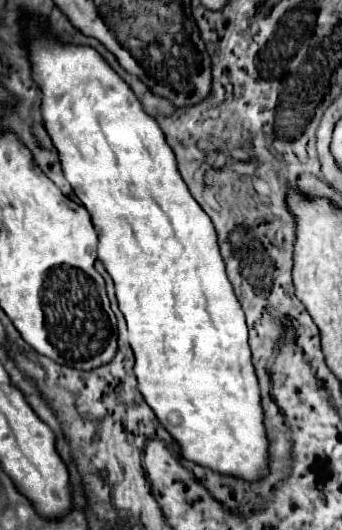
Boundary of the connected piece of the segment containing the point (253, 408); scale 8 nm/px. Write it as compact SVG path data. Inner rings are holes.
M32 26L32 30L34 30L34 40L30 42L28 50L30 50L32 70L34 70L34 80L42 90L42 116L46 122L46 130L48 130L54 146L60 152L62 170L64 170L66 180L72 184L74 194L80 198L84 208L90 212L92 224L98 232L98 242L100 242L98 258L102 260L106 272L112 276L112 280L116 284L118 306L128 322L130 346L132 346L132 352L136 356L134 374L138 380L140 394L144 396L146 404L152 408L152 412L156 414L160 424L180 444L180 454L184 460L190 460L202 468L208 468L212 472L232 476L232 478L238 478L238 480L244 480L250 484L260 482L262 478L266 478L270 474L270 440L268 440L266 426L264 426L264 408L262 408L262 400L260 400L260 386L258 386L256 370L252 366L252 354L248 348L248 328L244 322L244 312L234 296L230 280L226 278L224 262L222 262L222 256L220 256L220 250L216 244L216 232L214 232L214 226L212 226L208 214L198 206L198 202L188 192L188 188L186 188L186 184L176 168L174 152L166 144L166 138L164 138L158 122L144 112L144 108L140 106L134 92L106 64L106 60L96 50L92 50L88 46L64 46L56 40L44 38L40 34L38 26ZM170 416L176 416L176 424L168 420Z

